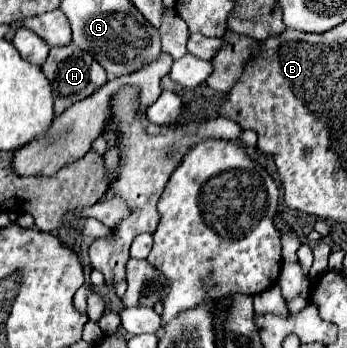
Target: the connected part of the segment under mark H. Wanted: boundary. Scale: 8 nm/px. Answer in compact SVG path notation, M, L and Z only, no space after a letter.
M68 44L62 48L50 48L50 56L48 56L46 64L42 66L42 72L50 80L50 86L52 86L56 116L60 116L74 102L88 98L90 94L94 94L100 86L104 86L108 82L106 70L88 52L80 50L76 44Z

